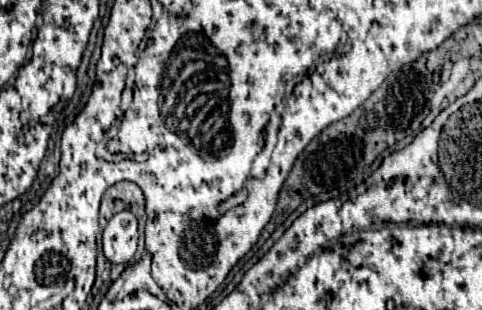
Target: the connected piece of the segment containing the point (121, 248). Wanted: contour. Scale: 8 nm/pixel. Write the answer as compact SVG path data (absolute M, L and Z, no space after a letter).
M130 211L116 213L104 233L102 233L102 249L110 263L128 263L136 253L138 243L138 223Z

